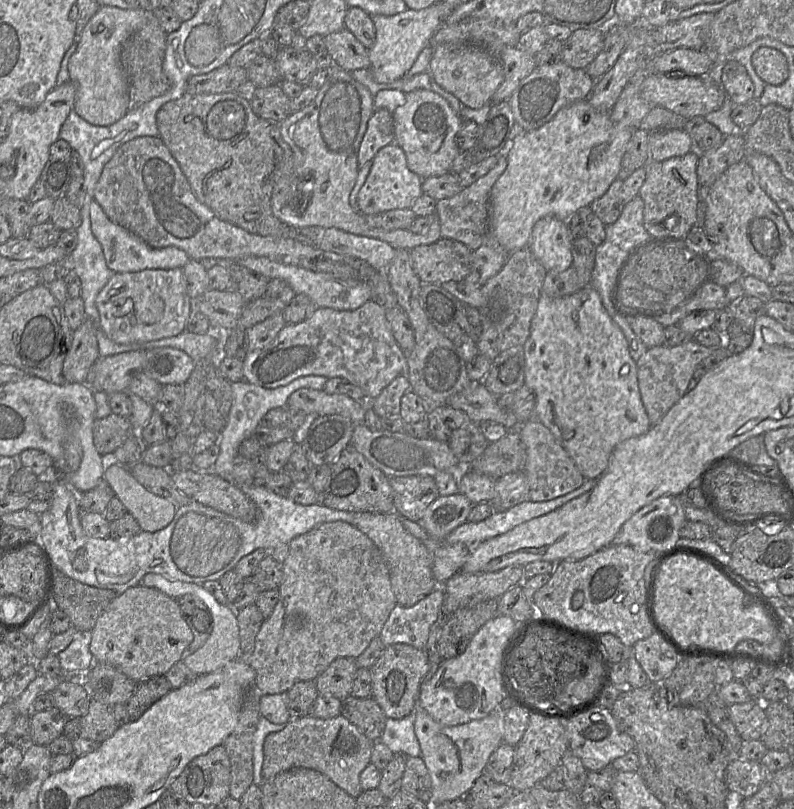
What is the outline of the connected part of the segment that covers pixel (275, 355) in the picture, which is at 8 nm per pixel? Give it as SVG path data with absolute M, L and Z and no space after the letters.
M370 300L353 311L317 308L306 320L286 324L267 345L249 351L243 359L244 381L277 388L309 375L341 377L359 386L372 401L396 377L406 376L406 354L396 342L385 316L385 308Z

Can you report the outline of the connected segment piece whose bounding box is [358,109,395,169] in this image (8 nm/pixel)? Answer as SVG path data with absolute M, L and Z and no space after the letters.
M376 109L359 150L359 168L372 161L380 149L395 142L393 113L387 109Z

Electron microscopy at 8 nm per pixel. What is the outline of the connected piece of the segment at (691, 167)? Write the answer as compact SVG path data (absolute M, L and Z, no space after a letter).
M691 151L684 156L673 157L664 161L649 160L645 164L646 178L638 195L644 202L643 223L650 236L687 236L697 224L699 157Z

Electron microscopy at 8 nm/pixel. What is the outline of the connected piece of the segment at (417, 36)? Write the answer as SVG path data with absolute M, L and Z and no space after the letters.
M436 1L433 5L421 10L406 9L392 16L372 16L376 39L374 45L368 50L368 54L369 70L375 81L381 84L391 83L406 75L420 52L432 43L433 35L453 10L448 4Z

